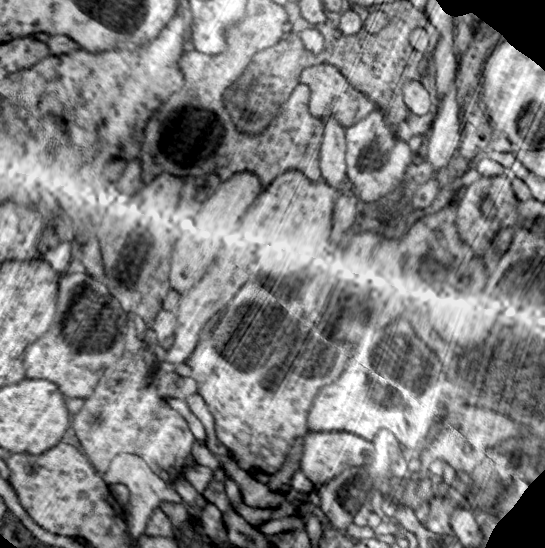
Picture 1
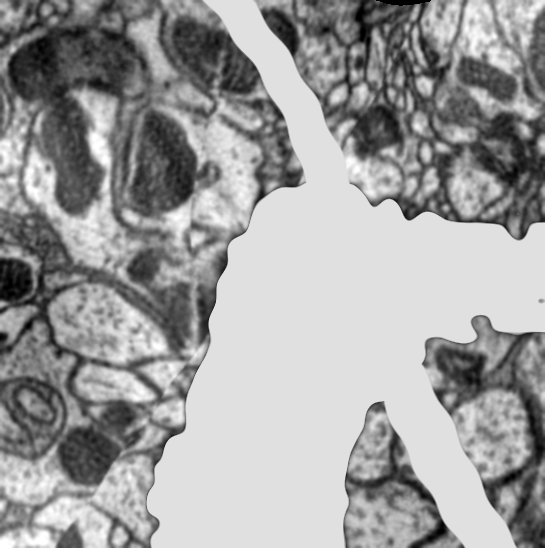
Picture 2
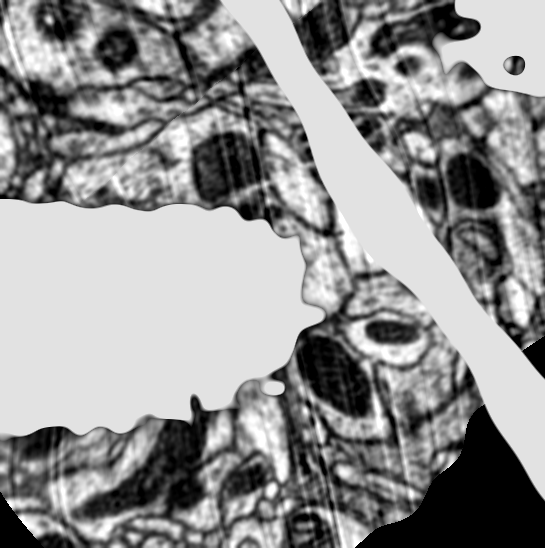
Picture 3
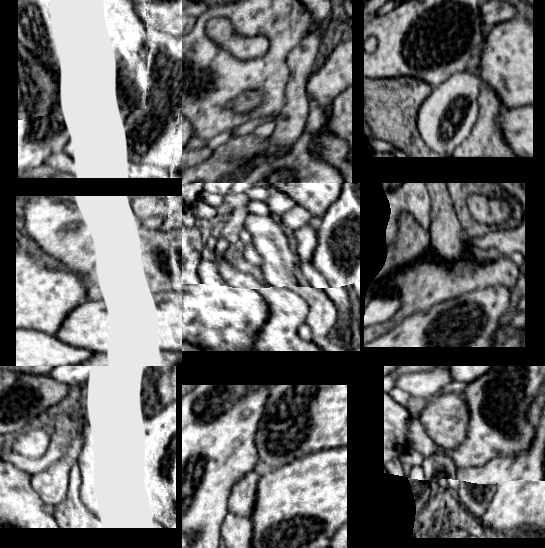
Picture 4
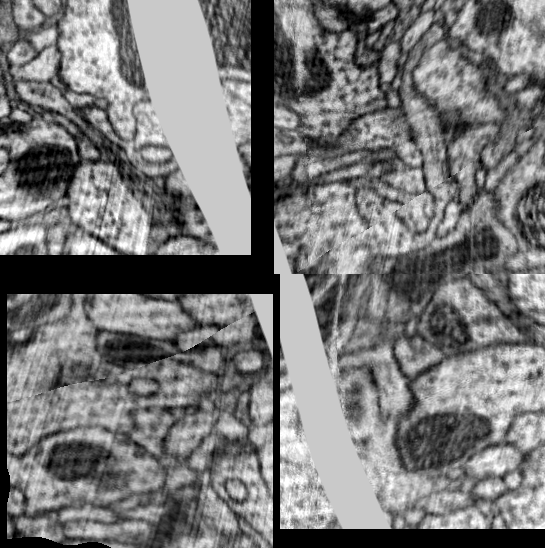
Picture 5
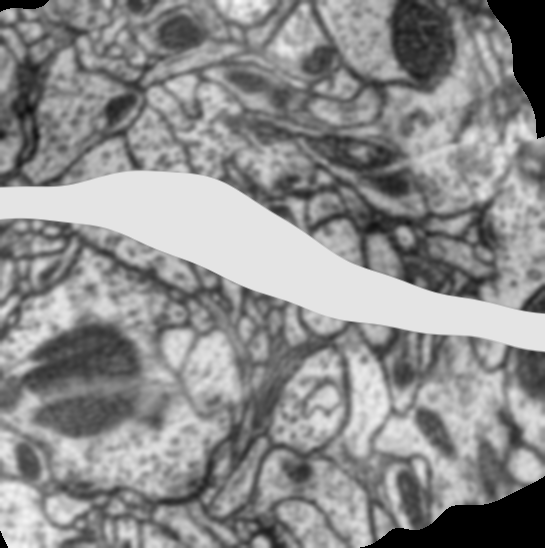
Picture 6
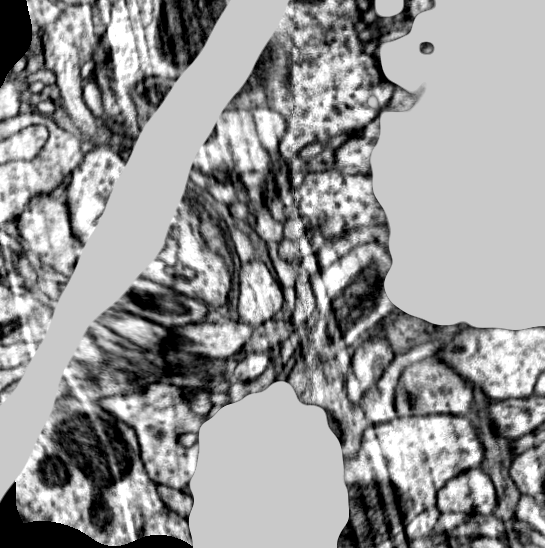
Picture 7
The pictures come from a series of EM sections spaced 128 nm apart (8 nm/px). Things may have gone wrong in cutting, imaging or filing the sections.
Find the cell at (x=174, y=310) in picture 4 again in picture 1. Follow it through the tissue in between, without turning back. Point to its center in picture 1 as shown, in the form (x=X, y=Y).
(x=231, y=269)

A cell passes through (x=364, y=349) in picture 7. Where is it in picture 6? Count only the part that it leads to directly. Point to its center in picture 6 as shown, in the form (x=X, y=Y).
(x=365, y=106)

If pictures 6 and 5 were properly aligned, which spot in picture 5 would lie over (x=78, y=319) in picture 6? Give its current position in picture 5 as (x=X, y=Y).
(x=323, y=80)

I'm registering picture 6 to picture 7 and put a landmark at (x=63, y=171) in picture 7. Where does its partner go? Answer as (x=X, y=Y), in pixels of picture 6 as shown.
(x=298, y=471)

